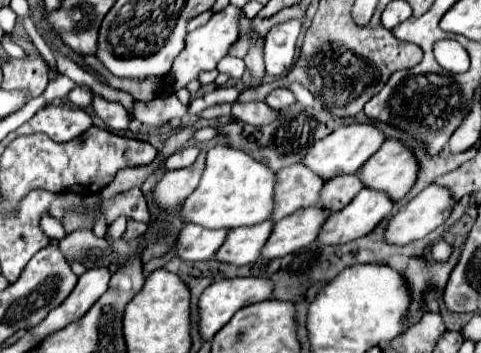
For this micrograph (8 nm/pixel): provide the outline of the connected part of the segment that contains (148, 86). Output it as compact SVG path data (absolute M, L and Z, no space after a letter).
M93 55L91 57L85 57L85 61L95 69L95 71L99 71L107 81L109 81L109 85L111 87L115 87L115 89L123 89L123 91L127 91L127 93L131 93L137 101L151 101L151 99L155 99L157 95L159 95L159 79L157 77L153 77L153 79L147 79L147 81L141 81L141 83L137 83L137 81L129 81L129 79L119 79L119 77L113 77Z

